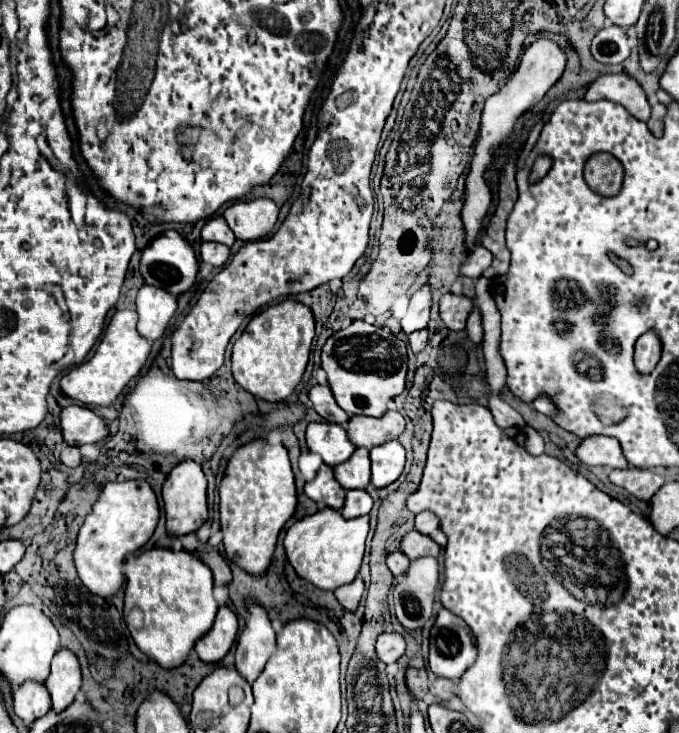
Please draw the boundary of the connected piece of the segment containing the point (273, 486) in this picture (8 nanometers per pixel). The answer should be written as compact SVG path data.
M263 440L241 446L229 458L227 474L219 486L221 532L227 558L249 572L249 576L263 576L273 560L279 532L293 516L295 506L295 482L287 450L281 444L271 446Z

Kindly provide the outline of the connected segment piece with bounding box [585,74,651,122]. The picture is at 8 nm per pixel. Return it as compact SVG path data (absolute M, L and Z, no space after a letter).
M611 74L611 76L599 76L595 82L591 82L587 86L585 100L597 102L601 98L621 104L637 120L647 122L651 116L651 108L649 108L643 88L629 76Z

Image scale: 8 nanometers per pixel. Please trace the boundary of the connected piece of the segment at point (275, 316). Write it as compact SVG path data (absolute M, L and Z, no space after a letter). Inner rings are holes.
M283 300L269 306L247 324L233 344L231 370L235 382L255 398L267 402L285 400L293 394L305 374L313 338L315 320L309 306L295 300Z

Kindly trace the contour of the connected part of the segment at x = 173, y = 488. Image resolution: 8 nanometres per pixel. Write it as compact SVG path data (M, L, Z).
M185 460L177 464L163 484L163 502L165 502L165 518L167 518L167 532L173 538L197 532L207 520L207 478L197 462Z

